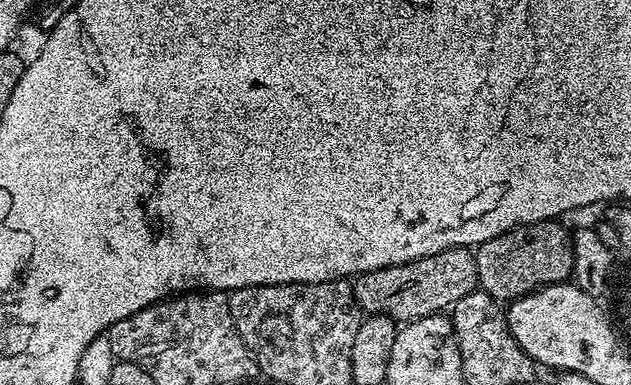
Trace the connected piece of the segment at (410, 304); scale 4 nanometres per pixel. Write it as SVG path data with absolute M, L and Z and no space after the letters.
M467 247L447 248L438 254L405 264L391 264L373 272L361 272L354 280L356 305L361 313L391 316L397 322L420 320L451 309L466 294L477 291L476 257Z

